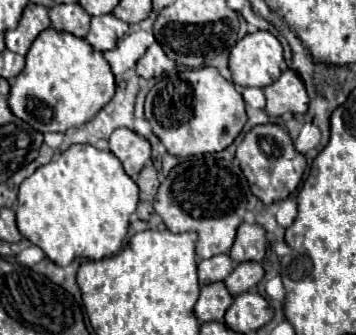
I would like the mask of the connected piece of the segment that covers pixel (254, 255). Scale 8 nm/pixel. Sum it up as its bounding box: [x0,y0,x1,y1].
[229,222,265,262]

